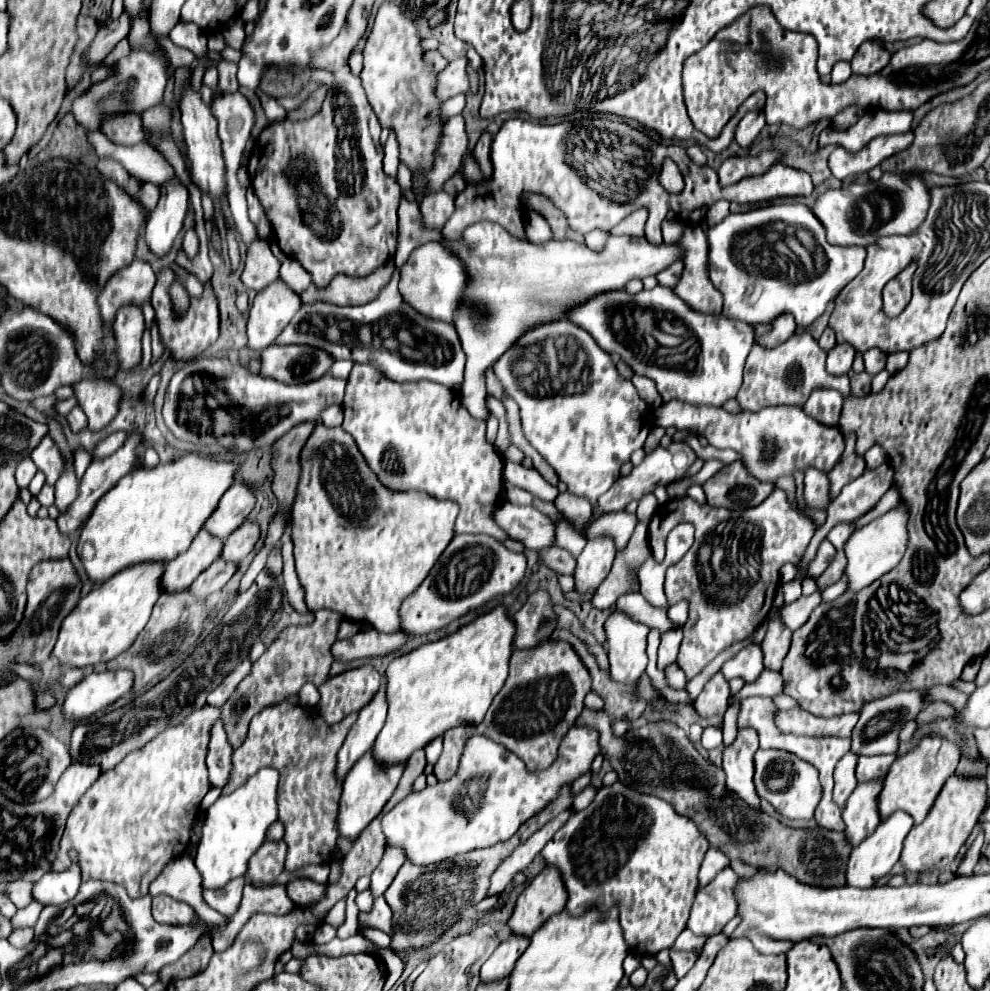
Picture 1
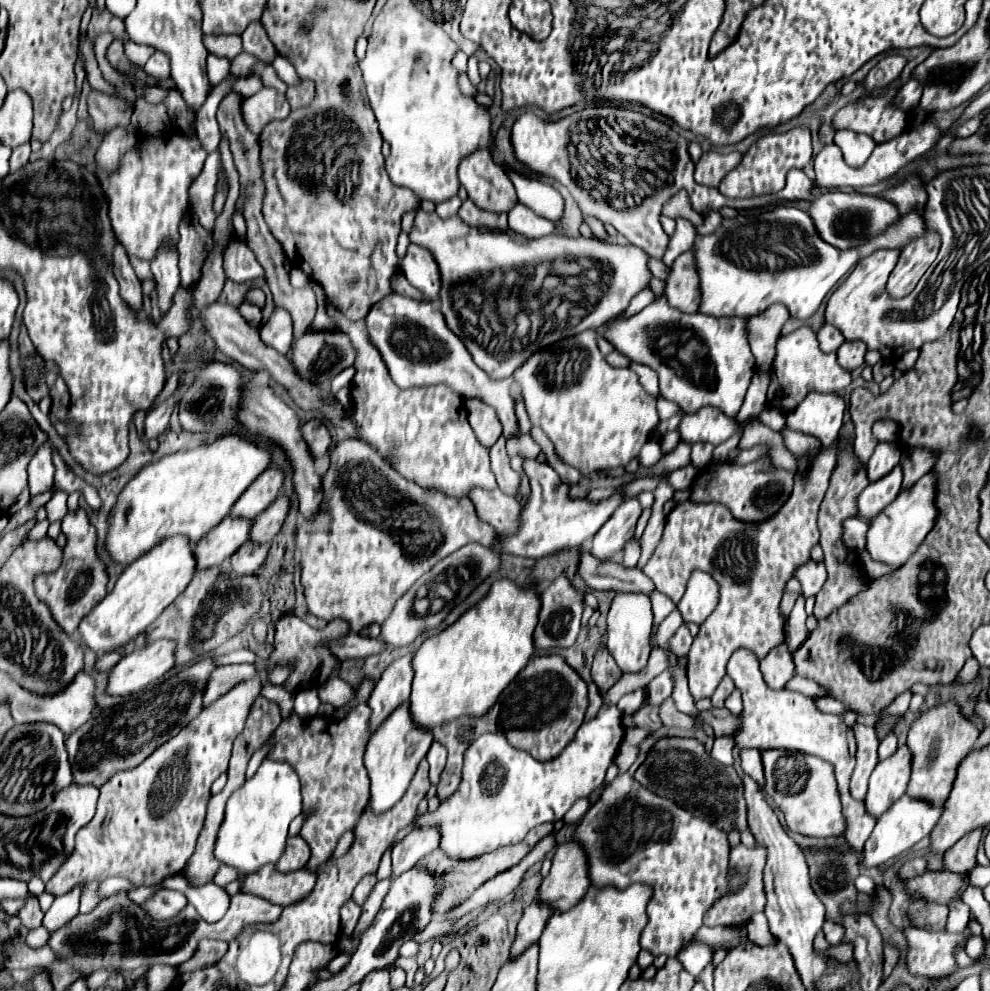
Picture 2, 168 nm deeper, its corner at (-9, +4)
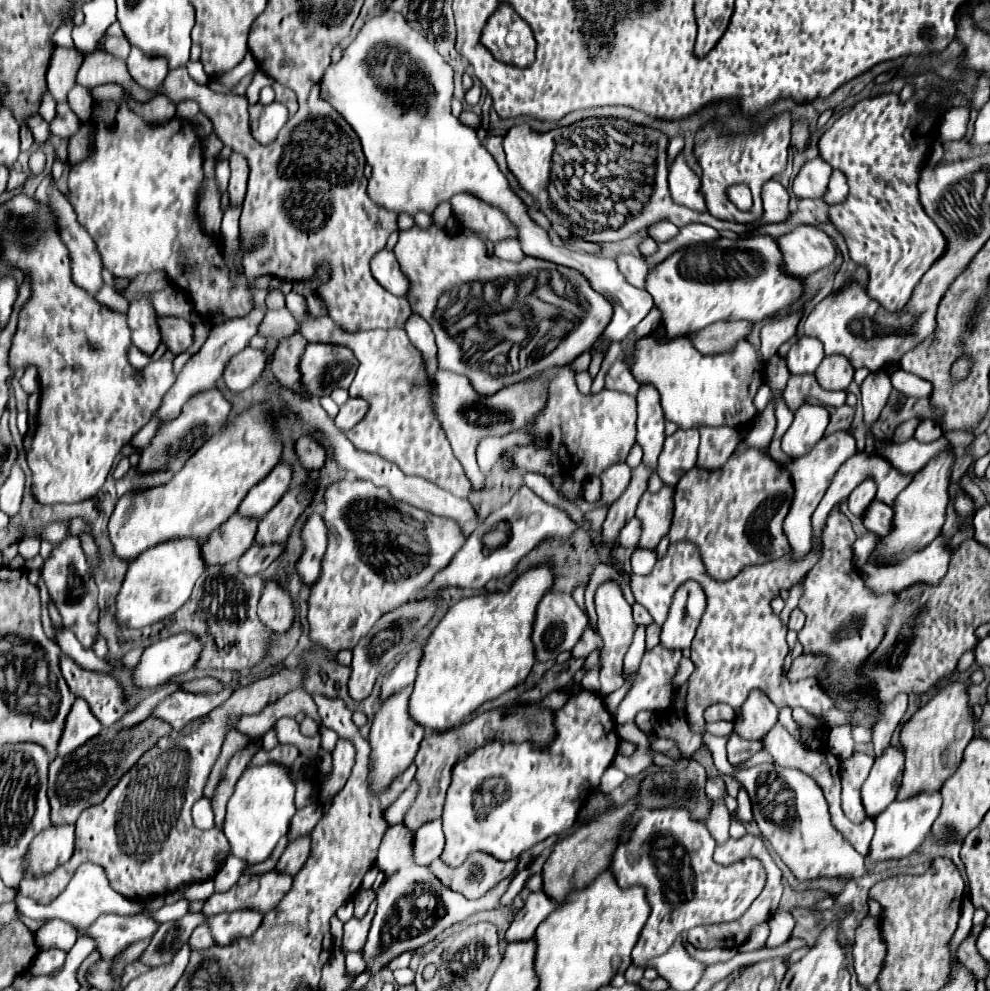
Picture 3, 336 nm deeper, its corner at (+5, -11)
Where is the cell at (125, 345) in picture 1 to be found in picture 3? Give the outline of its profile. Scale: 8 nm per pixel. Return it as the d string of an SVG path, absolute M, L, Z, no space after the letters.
M53 189L49 203L59 219L61 237L65 239L65 245L69 247L69 255L73 259L73 281L91 295L97 295L103 287L103 259L93 239L83 229L83 225L79 225L77 215L63 193Z

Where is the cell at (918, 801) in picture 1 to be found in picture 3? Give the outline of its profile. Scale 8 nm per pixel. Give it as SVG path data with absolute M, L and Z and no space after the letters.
M951 683L941 689L927 705L923 705L899 733L899 747L905 755L905 773L897 799L909 799L917 793L937 793L947 777L951 777L961 761L963 751L973 737L973 717L967 709L967 691L963 683Z

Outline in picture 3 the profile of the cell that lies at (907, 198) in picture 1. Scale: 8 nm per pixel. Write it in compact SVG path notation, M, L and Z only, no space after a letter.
M801 223L787 235L781 235L777 243L783 251L785 269L799 277L807 277L827 267L837 255L833 237L811 223Z

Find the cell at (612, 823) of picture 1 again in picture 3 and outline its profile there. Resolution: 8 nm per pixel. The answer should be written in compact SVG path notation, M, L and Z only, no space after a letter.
M637 809L629 825L633 825L631 831L625 831L617 843L617 849L611 857L609 871L617 879L619 887L633 887L641 885L647 891L647 901L651 905L651 915L639 935L637 945L633 947L633 965L645 967L649 959L659 957L667 953L667 949L689 929L699 927L699 925L711 925L711 923L721 923L721 921L733 921L739 919L753 899L761 893L765 885L765 871L757 859L743 859L737 861L729 867L723 867L713 861L713 851L715 851L715 841L709 835L707 827L703 823L697 823L689 817L689 811L685 809Z

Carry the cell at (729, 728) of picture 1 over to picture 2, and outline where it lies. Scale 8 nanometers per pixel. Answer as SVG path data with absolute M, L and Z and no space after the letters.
M741 750L741 766L747 776L755 780L759 788L763 788L763 766L761 766L761 756L757 750Z

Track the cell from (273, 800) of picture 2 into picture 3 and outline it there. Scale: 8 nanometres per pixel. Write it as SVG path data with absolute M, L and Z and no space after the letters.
M263 765L263 767L251 767L247 769L237 785L235 791L227 803L227 815L223 823L223 833L229 841L229 855L241 859L247 865L265 861L279 839L287 835L289 821L295 815L295 785L289 781L287 773L277 765Z

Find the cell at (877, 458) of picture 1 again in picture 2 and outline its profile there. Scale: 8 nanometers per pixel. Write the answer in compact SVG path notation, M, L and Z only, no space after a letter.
M891 442L877 444L873 456L867 462L869 482L875 482L875 480L887 476L899 464L899 458L901 458L901 450L897 444L891 444Z

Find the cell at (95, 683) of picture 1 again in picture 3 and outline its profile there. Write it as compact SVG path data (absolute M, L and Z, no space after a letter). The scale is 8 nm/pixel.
M189 633L171 635L149 645L133 667L133 687L141 691L155 689L171 677L189 671L197 661L197 651L201 651L201 643L197 643L197 637Z

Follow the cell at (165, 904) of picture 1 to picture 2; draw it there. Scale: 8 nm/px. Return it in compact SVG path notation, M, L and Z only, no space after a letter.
M159 890L151 898L147 898L141 908L147 910L147 916L151 916L151 920L167 920L173 918L185 904L187 900L181 892Z

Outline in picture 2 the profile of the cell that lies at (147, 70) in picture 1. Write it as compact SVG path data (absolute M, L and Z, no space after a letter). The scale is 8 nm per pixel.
M155 52L149 58L149 62L145 64L145 72L155 76L155 78L169 78L169 60L167 60L167 54Z

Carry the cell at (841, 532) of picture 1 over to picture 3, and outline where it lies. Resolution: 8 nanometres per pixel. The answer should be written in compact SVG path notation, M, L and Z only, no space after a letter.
M805 403L797 409L791 427L781 439L781 449L789 457L801 457L811 451L811 447L823 437L829 423L829 413L821 405Z

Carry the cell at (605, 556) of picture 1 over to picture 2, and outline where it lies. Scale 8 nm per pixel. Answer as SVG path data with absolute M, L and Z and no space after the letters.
M637 496L625 498L623 504L619 504L619 508L607 520L607 524L603 524L603 528L595 534L591 542L591 554L595 558L611 558L615 552L623 550L623 546L633 538L639 516L641 504Z

